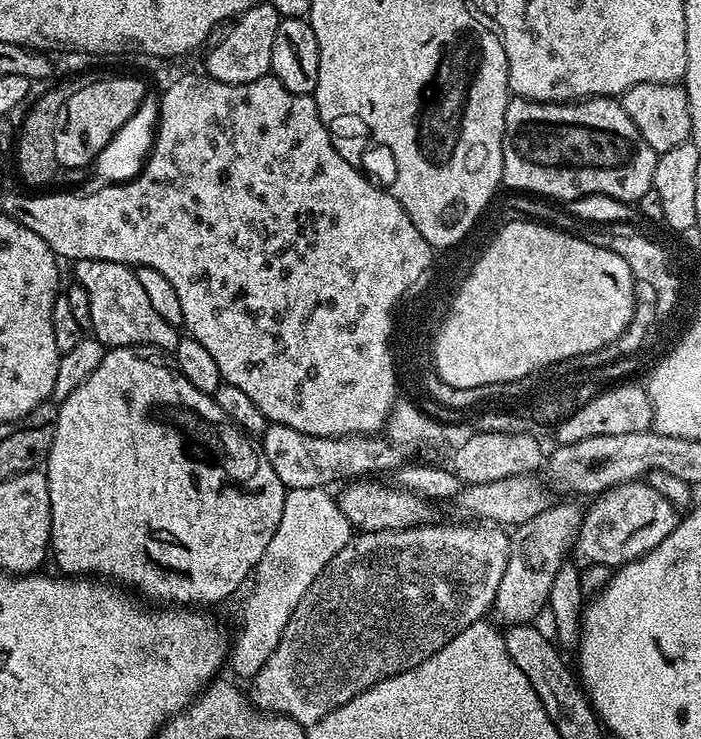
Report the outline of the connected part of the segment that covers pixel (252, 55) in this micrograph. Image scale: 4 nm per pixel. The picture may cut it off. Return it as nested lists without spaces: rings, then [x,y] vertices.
[[[257,2],[253,8],[247,8],[241,16],[235,17],[231,25],[233,28],[216,45],[213,43],[207,49],[209,52],[203,71],[210,78],[227,84],[249,84],[269,75],[272,71],[274,34],[278,34],[281,19],[270,2]]]

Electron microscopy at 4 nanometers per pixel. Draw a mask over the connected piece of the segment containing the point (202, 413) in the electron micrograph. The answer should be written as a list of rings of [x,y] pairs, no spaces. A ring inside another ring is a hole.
[[[139,344],[107,349],[102,358],[102,362],[98,362],[94,374],[90,374],[90,378],[86,378],[86,382],[82,382],[82,386],[78,386],[78,390],[74,390],[74,394],[70,394],[70,398],[59,401],[56,409],[56,413],[58,414],[58,426],[54,430],[54,446],[50,450],[46,461],[46,475],[48,485],[50,486],[50,518],[52,519],[50,556],[53,561],[56,559],[57,566],[61,568],[57,569],[59,569],[61,573],[67,574],[73,578],[88,578],[91,576],[107,578],[109,581],[119,582],[129,589],[137,588],[138,591],[144,592],[145,597],[143,596],[143,599],[145,601],[157,600],[160,606],[208,606],[204,604],[216,604],[219,600],[224,600],[227,596],[234,595],[240,587],[243,589],[245,587],[244,579],[246,579],[248,575],[249,579],[249,577],[255,573],[262,554],[266,554],[266,546],[270,546],[270,538],[274,538],[274,530],[278,530],[278,522],[282,518],[282,506],[284,505],[286,489],[284,483],[278,478],[278,474],[274,474],[274,466],[270,466],[270,462],[264,456],[263,451],[261,451],[245,433],[241,432],[240,429],[236,427],[236,423],[224,413],[222,406],[218,406],[215,399],[213,399],[209,393],[203,392],[202,390],[194,390],[194,386],[190,386],[190,382],[186,382],[184,375],[177,370],[175,363],[173,363],[169,357],[167,360],[164,356],[167,355],[165,355],[163,351]]]

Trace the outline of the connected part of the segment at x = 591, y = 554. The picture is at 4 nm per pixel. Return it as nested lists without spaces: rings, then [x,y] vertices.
[[[644,480],[630,481],[608,488],[595,497],[584,512],[583,522],[572,547],[573,563],[580,569],[594,565],[617,568],[638,559],[658,546],[673,532],[679,511]]]

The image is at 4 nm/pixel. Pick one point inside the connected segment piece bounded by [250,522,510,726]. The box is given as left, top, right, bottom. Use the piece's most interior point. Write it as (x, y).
(388, 600)

